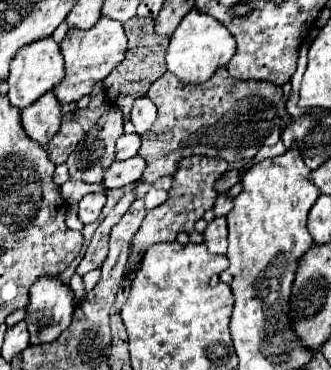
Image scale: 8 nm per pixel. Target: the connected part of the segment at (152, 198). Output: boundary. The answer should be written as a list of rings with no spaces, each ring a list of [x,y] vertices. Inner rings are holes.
[[[151,189],[151,191],[145,195],[145,205],[147,205],[147,209],[155,209],[155,207],[159,207],[165,199],[167,199],[167,191],[163,191],[163,189]]]

